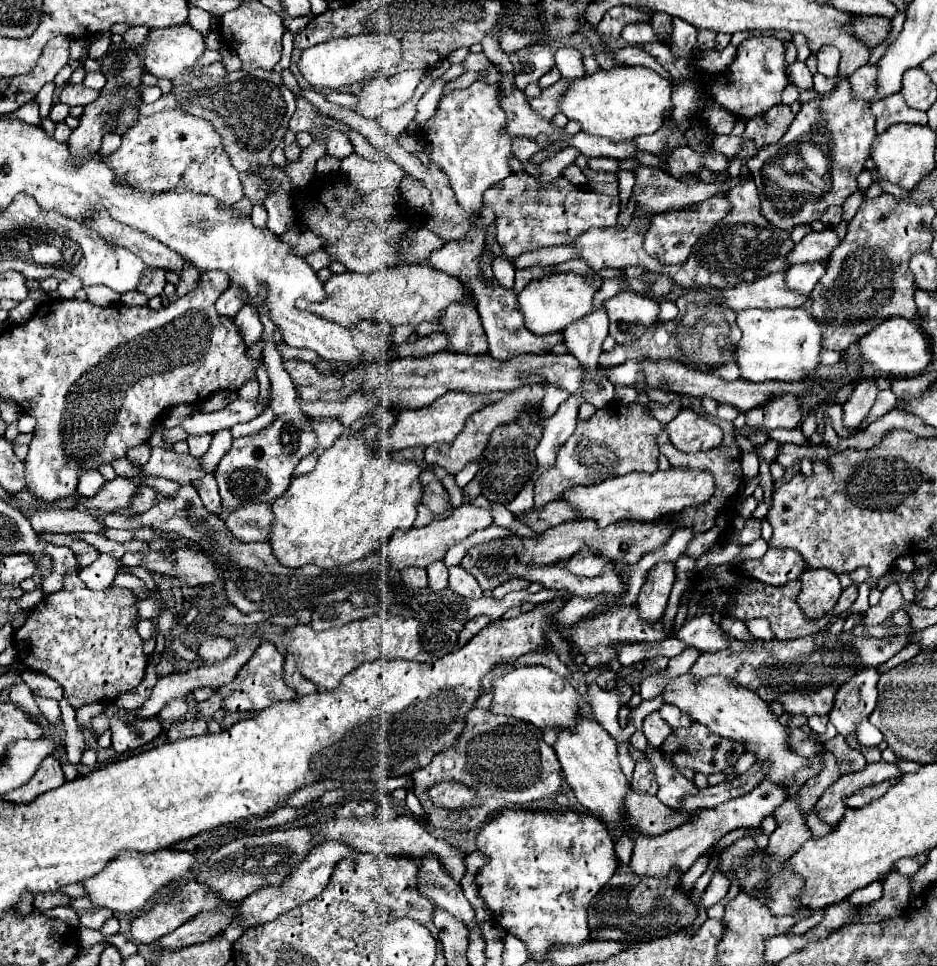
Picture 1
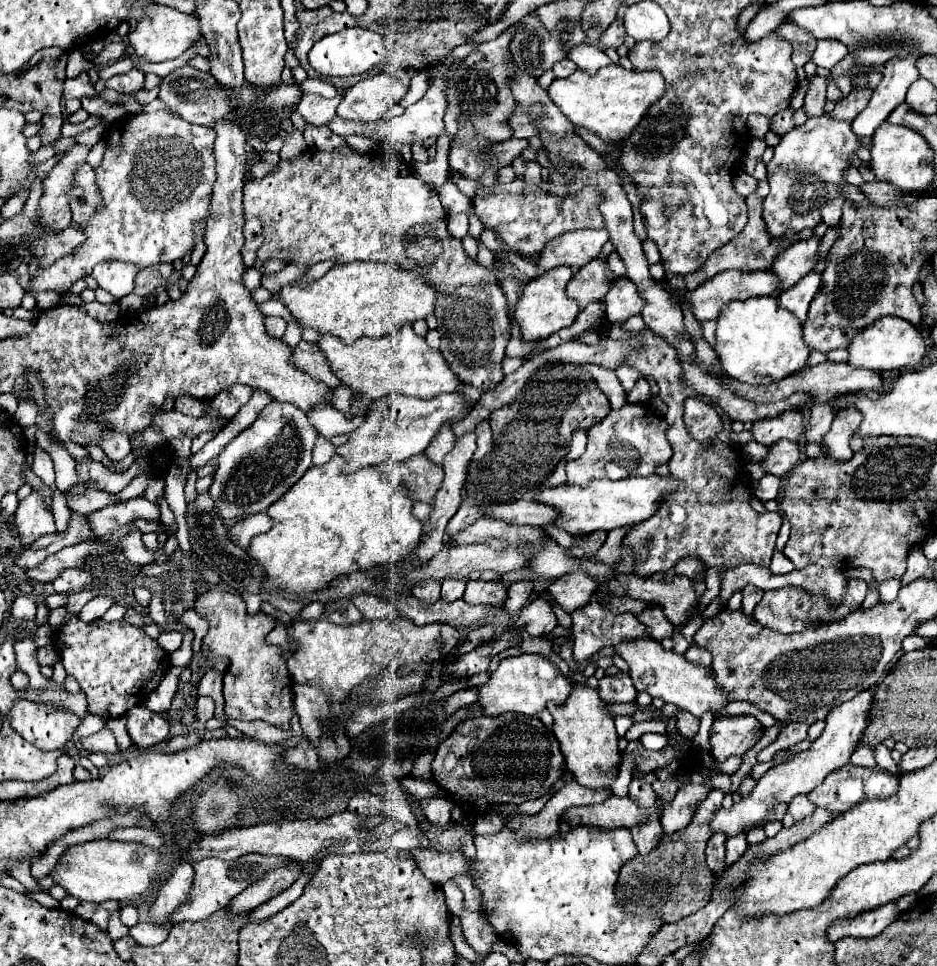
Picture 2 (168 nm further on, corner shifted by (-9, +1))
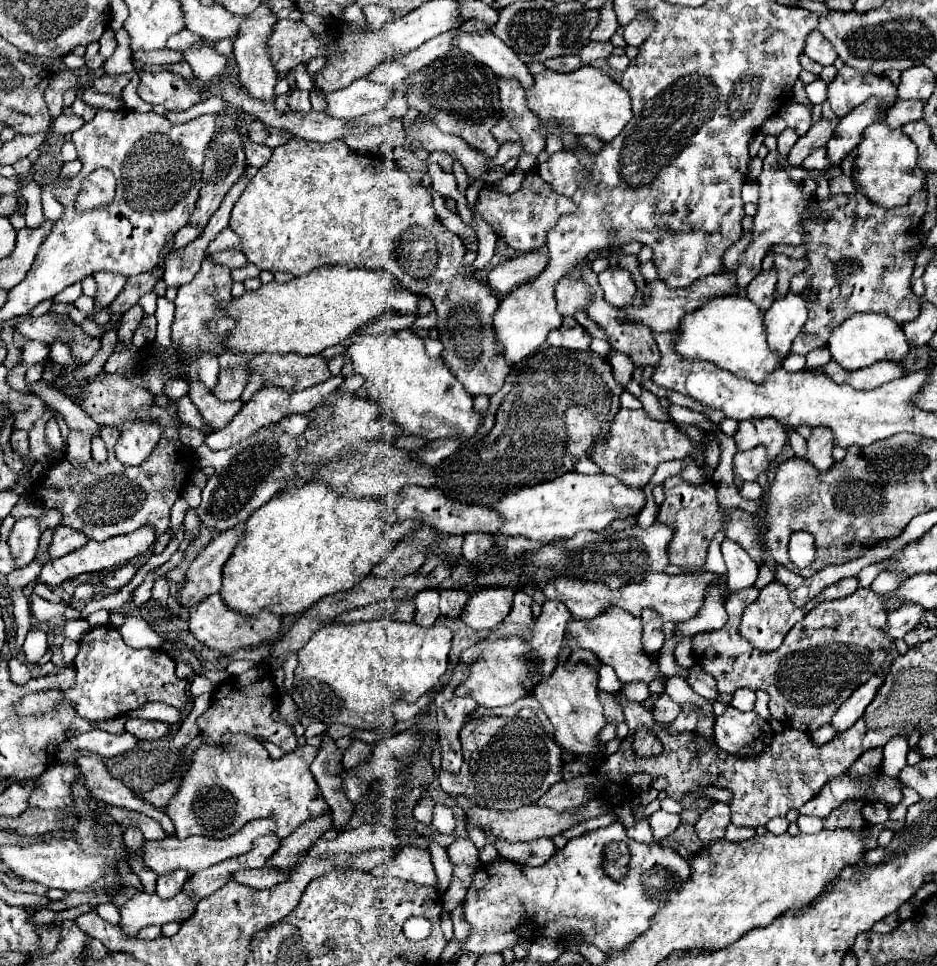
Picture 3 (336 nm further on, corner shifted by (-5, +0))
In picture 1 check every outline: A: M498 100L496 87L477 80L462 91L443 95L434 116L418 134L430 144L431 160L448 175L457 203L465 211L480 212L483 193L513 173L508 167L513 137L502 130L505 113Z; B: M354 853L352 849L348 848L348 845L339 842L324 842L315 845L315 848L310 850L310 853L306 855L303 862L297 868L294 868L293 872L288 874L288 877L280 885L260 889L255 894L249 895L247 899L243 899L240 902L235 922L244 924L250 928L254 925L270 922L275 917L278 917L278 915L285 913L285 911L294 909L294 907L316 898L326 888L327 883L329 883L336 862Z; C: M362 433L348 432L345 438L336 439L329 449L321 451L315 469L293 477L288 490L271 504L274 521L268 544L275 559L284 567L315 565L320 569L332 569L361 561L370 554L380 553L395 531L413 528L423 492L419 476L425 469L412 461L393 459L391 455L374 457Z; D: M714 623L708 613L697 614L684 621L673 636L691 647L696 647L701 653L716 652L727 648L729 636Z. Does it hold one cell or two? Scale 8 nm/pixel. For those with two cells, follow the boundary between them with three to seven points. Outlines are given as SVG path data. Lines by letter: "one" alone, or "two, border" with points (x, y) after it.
A: one
B: one
C: one
D: one

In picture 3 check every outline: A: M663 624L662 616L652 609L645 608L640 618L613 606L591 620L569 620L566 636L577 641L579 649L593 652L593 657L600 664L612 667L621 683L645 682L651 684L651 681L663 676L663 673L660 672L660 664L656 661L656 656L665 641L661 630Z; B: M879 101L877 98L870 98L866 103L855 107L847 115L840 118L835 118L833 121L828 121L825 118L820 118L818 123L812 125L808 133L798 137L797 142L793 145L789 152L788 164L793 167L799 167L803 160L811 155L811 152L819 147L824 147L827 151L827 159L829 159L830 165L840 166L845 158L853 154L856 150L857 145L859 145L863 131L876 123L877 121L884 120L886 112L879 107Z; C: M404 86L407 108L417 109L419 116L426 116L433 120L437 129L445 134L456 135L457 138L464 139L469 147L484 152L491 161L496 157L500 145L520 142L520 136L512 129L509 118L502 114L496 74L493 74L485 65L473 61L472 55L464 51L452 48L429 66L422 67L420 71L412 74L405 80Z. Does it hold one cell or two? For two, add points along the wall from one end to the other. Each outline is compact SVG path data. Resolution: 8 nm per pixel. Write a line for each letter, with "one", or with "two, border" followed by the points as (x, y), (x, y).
A: two, border (640, 618), (641, 647), (646, 654), (655, 656)
B: two, border (839, 118), (831, 133), (824, 147)
C: two, border (502, 114), (490, 129), (492, 136), (500, 144)

